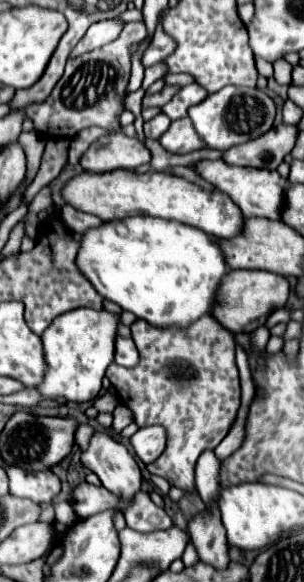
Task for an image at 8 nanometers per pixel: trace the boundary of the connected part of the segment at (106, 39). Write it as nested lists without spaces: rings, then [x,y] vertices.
[[[115,19],[93,23],[87,29],[85,37],[75,45],[75,49],[71,51],[69,57],[75,59],[75,57],[79,57],[79,55],[83,55],[87,51],[93,51],[93,49],[99,49],[99,47],[111,43],[121,33],[121,29],[123,29],[123,23],[121,21],[115,21]]]

